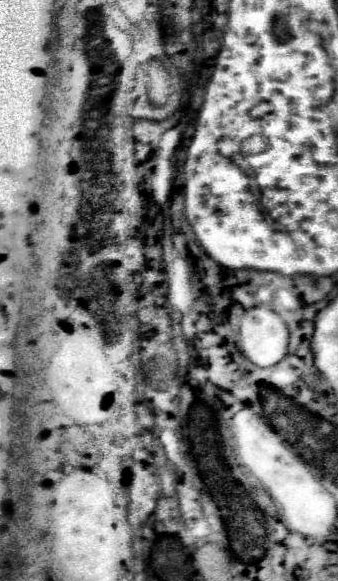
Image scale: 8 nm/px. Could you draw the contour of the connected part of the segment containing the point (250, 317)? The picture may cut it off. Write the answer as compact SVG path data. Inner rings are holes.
M268 306L246 310L240 326L240 342L244 356L256 366L274 366L288 352L288 328Z

